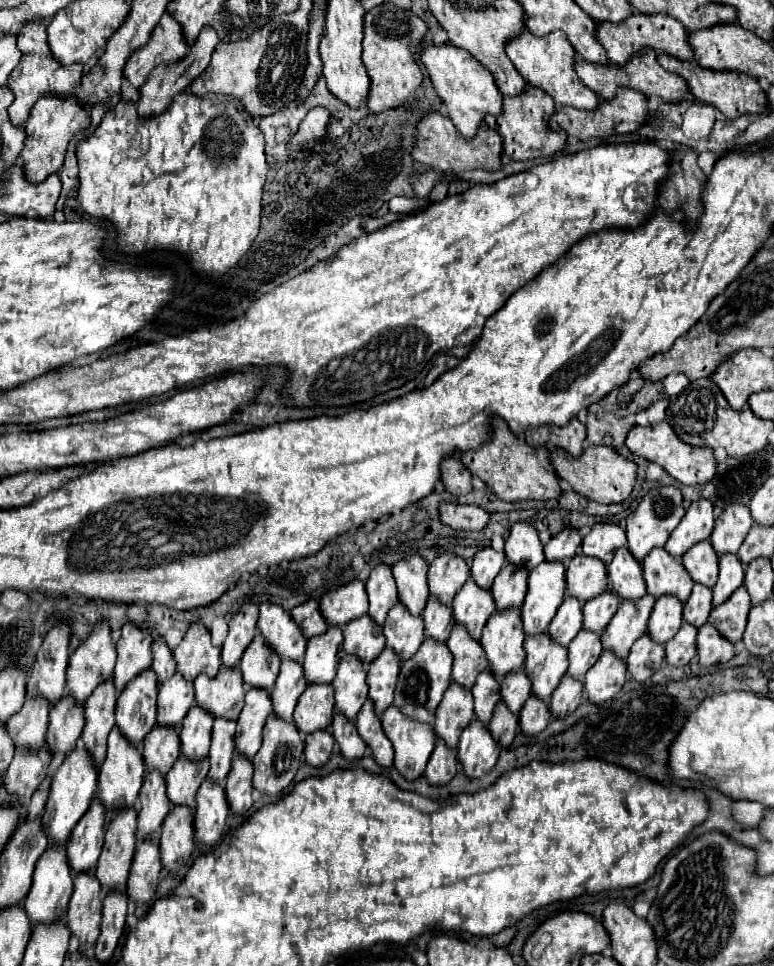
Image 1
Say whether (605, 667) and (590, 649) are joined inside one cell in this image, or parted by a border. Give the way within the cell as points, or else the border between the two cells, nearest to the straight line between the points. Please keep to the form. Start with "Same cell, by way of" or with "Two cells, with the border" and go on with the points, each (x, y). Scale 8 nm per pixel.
Two cells, with the border (583, 681), (586, 672), (598, 661), (598, 658), (602, 655), (603, 650)

